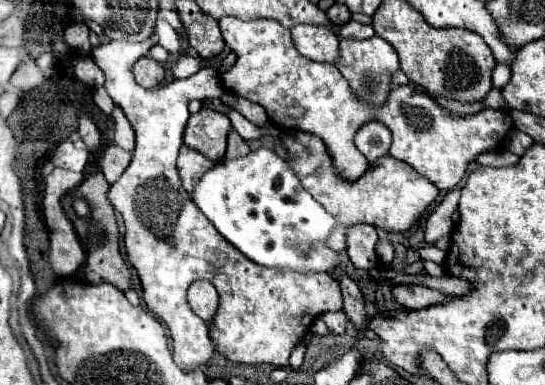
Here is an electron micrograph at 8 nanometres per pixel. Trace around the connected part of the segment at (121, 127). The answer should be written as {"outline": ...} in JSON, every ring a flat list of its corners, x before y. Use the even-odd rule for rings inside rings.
{"outline":[[116,108,112,116,114,116,114,122,116,122,116,132,114,132,112,142,116,146,120,146,122,150,132,152,134,150,134,130,132,130,130,122,126,120,126,116,124,116,124,112,120,108]]}

